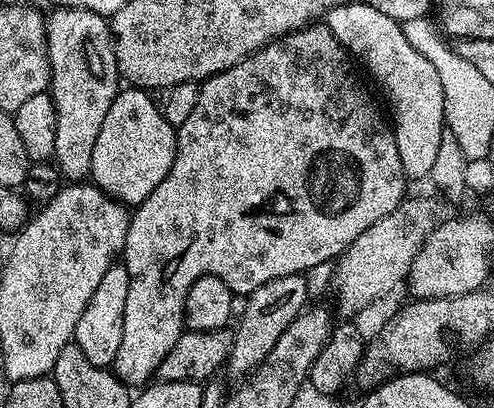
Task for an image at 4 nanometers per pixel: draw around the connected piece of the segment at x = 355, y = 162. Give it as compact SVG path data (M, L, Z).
M326 24L308 25L276 41L269 42L264 49L250 53L241 63L207 78L199 85L197 104L189 114L189 119L178 126L175 138L175 158L173 167L169 167L169 175L157 183L153 195L141 204L134 206L131 213L129 231L125 235L125 247L121 254L122 264L129 271L129 299L125 299L125 331L121 335L121 347L117 351L117 359L113 372L128 387L143 387L158 374L161 359L173 351L173 343L185 332L183 312L185 311L185 295L189 295L189 287L202 277L216 277L228 282L232 294L249 295L257 291L265 283L273 279L281 279L281 275L294 273L306 274L307 269L315 269L318 265L334 262L361 235L361 231L373 227L377 219L389 215L405 200L408 192L408 178L403 176L401 155L397 155L397 143L388 118L375 106L371 93L359 82L355 74L352 58L346 49L329 31Z

